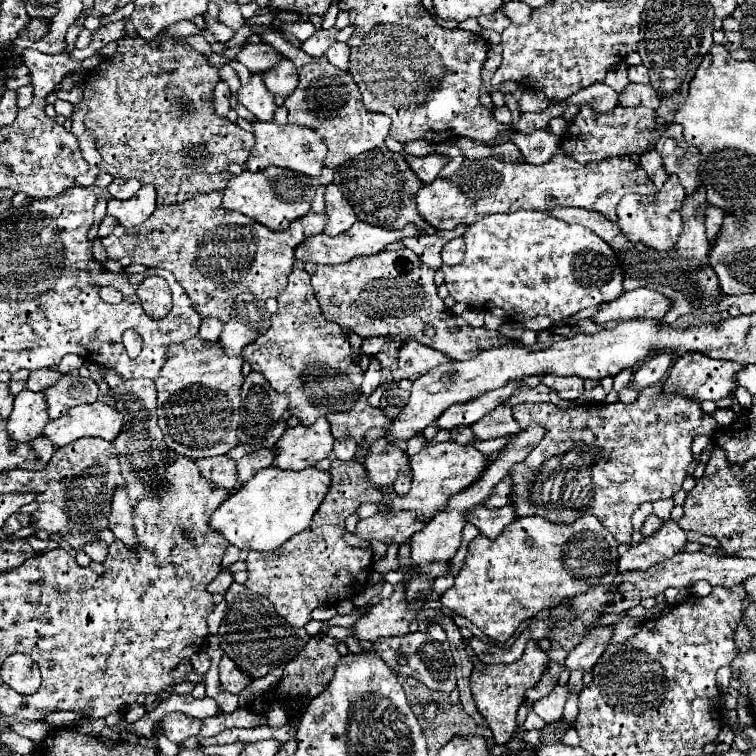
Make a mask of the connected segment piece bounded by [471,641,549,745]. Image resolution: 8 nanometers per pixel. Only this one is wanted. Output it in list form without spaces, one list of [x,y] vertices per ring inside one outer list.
[[[535,641],[527,643],[521,659],[517,659],[511,665],[487,665],[485,671],[473,671],[471,673],[471,693],[475,699],[475,705],[479,713],[485,717],[489,723],[489,729],[493,731],[493,739],[497,745],[505,745],[517,727],[517,709],[525,697],[525,691],[535,687],[537,681],[541,679],[549,659],[547,655],[539,649]]]

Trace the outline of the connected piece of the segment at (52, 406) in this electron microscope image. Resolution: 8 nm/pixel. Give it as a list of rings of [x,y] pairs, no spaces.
[[[67,373],[55,385],[43,389],[43,395],[49,405],[49,417],[59,419],[75,405],[97,401],[99,385],[89,377]]]

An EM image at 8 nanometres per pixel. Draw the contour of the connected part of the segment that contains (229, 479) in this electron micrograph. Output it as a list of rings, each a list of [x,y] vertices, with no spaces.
[[[209,457],[209,459],[197,459],[195,461],[199,467],[199,473],[215,483],[217,487],[225,487],[225,489],[233,489],[235,483],[235,461],[229,457]]]

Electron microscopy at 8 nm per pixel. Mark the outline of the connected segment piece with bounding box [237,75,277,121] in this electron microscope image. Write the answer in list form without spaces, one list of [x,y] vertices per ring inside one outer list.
[[[251,75],[249,83],[239,87],[237,91],[237,99],[257,117],[263,121],[273,119],[273,113],[277,109],[277,105],[273,103],[273,95],[267,91],[267,87],[263,87],[263,81],[259,79],[259,75]]]

